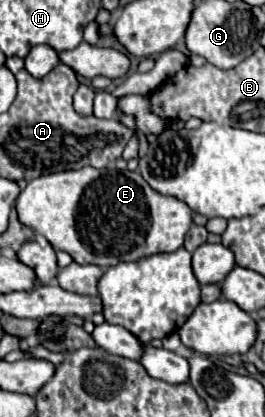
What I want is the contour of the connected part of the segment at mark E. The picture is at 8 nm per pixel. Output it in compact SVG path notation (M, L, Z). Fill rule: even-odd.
M84 166L80 170L38 176L20 192L16 210L20 222L42 234L56 250L68 252L78 264L96 264L100 268L108 268L118 262L134 262L152 254L174 252L184 244L184 236L192 226L192 210L182 200L156 192L138 172L116 168L98 170Z

